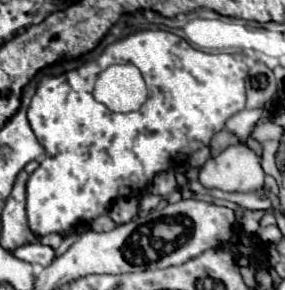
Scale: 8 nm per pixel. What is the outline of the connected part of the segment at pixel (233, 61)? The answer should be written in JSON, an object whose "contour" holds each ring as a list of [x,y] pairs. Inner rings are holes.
{"contour":[[[139,30],[135,34],[129,34],[127,38],[123,40],[117,40],[113,44],[109,44],[95,60],[89,60],[85,64],[81,64],[79,68],[75,70],[69,70],[69,72],[63,72],[59,76],[43,76],[37,84],[37,92],[29,104],[29,110],[27,110],[27,116],[29,116],[29,122],[31,122],[31,128],[33,132],[37,134],[37,140],[39,144],[45,148],[45,158],[43,162],[39,164],[39,168],[29,176],[29,182],[27,182],[27,218],[29,218],[29,228],[37,234],[37,236],[45,236],[45,234],[51,234],[51,232],[57,232],[57,234],[63,234],[71,228],[71,224],[77,224],[77,222],[91,222],[95,220],[97,216],[105,214],[107,208],[117,200],[117,198],[139,198],[145,194],[147,186],[151,184],[151,180],[159,174],[159,172],[165,172],[169,170],[177,158],[181,156],[187,156],[187,154],[193,154],[195,150],[207,146],[213,138],[215,132],[223,130],[225,128],[225,122],[241,112],[245,108],[245,78],[247,78],[247,64],[245,64],[245,56],[243,54],[209,54],[209,52],[201,52],[201,50],[195,50],[193,46],[189,46],[187,40],[179,38],[177,34],[173,32],[167,32],[167,30]],[[131,62],[133,66],[139,68],[139,72],[143,74],[143,80],[147,84],[147,102],[131,112],[131,114],[115,114],[111,112],[107,106],[103,104],[95,104],[95,98],[93,98],[93,86],[95,86],[95,78],[111,64],[127,64]]]}

